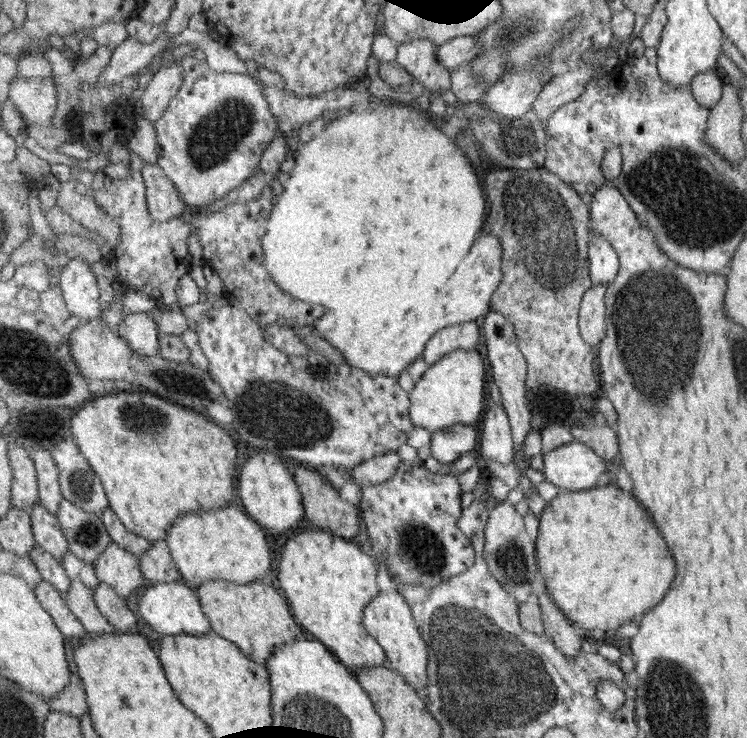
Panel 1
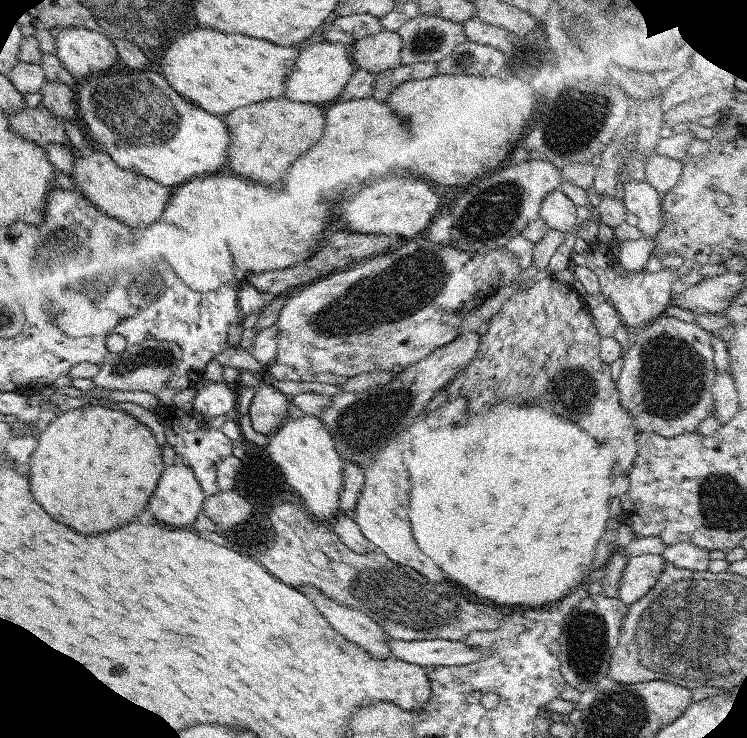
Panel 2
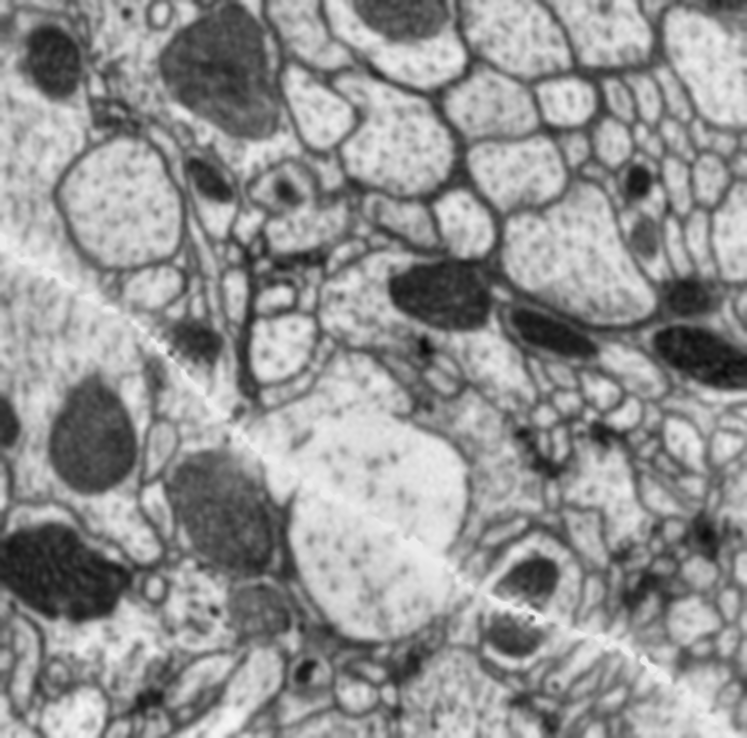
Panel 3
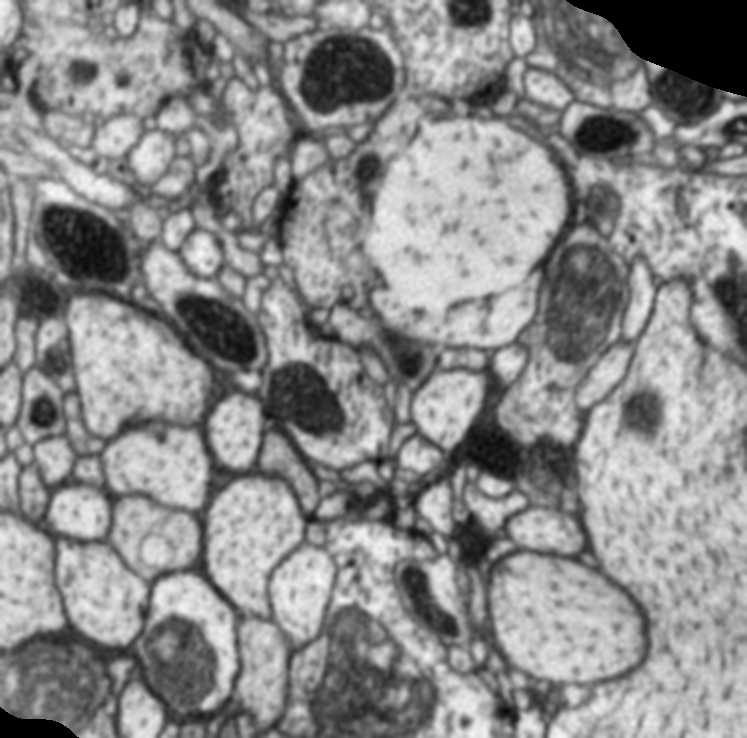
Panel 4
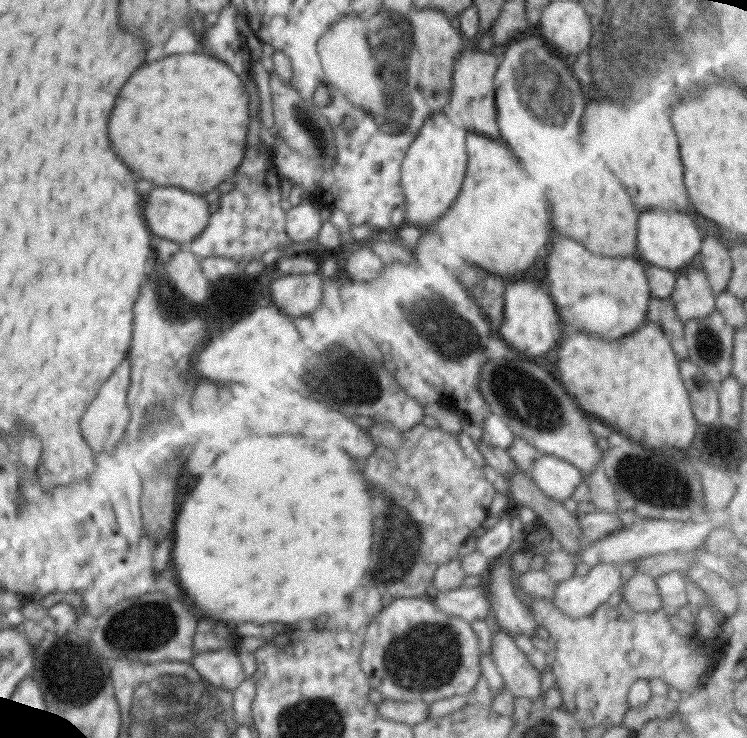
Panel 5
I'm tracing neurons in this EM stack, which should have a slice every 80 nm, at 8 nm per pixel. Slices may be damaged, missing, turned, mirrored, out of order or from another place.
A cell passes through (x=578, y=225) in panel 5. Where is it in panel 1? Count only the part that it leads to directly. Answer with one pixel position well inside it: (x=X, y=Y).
(x=254, y=615)

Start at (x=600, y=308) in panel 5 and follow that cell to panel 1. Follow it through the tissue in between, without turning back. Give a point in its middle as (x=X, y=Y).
(x=218, y=543)

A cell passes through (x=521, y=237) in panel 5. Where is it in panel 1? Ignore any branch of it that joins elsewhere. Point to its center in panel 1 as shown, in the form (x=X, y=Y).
(x=329, y=581)

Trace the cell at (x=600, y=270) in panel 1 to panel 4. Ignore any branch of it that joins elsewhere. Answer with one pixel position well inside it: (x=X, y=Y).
(x=640, y=310)

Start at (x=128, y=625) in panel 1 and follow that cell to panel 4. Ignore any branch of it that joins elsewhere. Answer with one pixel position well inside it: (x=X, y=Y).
(x=35, y=499)

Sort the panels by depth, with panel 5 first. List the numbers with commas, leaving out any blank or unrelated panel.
5, 2, 4, 3, 1

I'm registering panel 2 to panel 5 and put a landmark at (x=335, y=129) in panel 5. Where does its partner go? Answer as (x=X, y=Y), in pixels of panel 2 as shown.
(x=146, y=339)

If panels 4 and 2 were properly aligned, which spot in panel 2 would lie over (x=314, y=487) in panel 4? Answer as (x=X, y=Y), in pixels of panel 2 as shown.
(x=274, y=287)

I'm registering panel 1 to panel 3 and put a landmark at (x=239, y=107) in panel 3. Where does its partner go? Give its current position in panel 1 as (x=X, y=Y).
(x=467, y=638)

